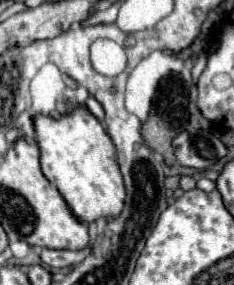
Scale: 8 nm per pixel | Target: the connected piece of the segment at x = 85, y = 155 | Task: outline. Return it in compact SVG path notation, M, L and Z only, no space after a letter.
M79 105L59 119L49 115L35 115L33 127L41 149L43 175L61 191L71 211L83 223L93 223L99 217L117 217L123 209L125 187L115 159L115 145L99 119L87 107Z

